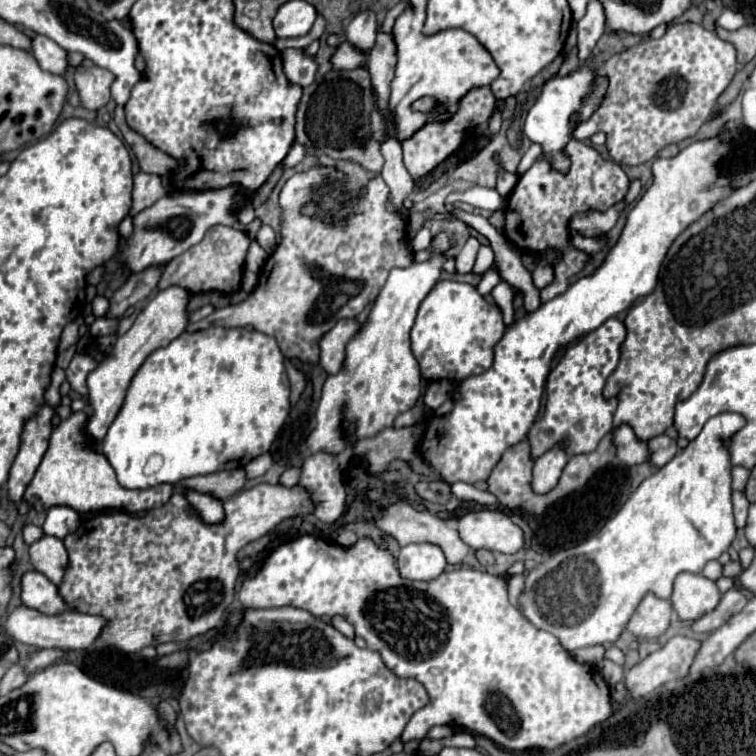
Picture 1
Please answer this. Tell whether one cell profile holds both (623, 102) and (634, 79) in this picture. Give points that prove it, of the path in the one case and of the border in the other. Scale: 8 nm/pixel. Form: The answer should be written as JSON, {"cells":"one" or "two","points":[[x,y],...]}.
{"cells":"one","points":[[620,93]]}

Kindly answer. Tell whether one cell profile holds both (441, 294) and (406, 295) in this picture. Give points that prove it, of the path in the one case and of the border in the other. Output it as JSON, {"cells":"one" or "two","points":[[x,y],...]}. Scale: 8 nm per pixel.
{"cells":"two","points":[[422,375],[419,362],[417,362],[417,358],[415,358],[411,348],[410,333],[420,305],[440,280]]}

